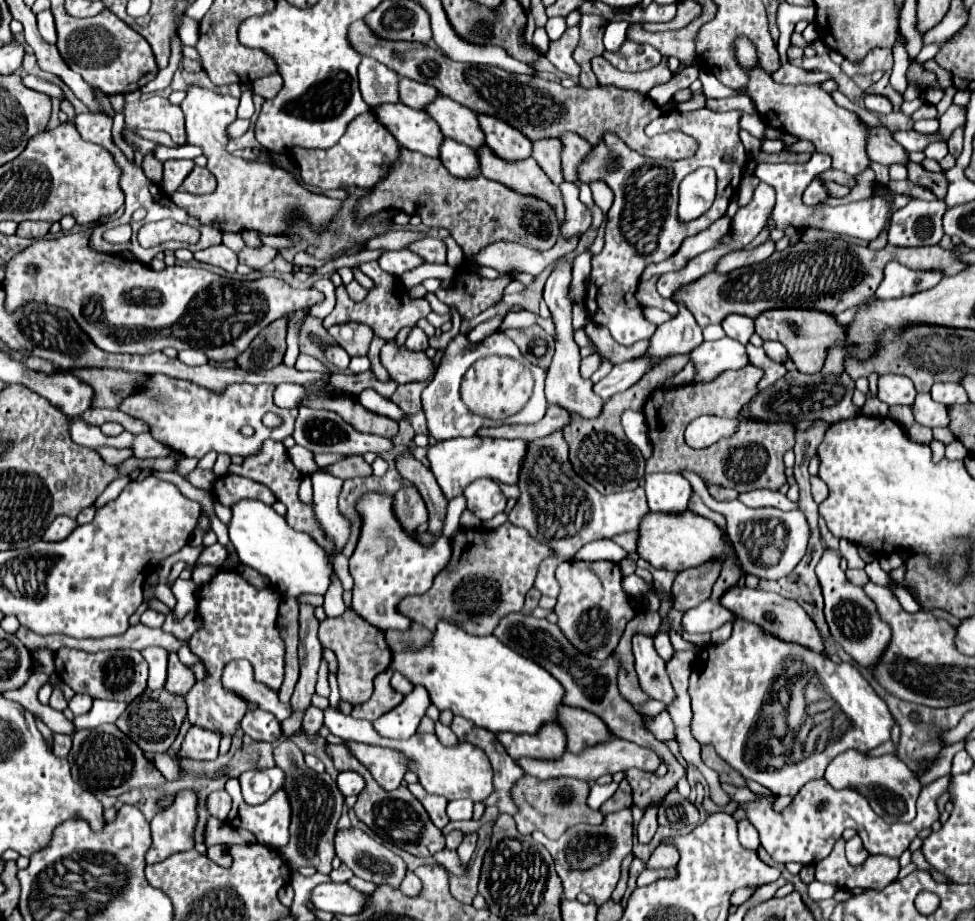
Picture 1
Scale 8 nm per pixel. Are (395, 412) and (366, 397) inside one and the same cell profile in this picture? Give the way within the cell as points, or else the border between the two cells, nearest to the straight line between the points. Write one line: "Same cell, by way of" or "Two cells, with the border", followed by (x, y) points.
Same cell, by way of (381, 406)

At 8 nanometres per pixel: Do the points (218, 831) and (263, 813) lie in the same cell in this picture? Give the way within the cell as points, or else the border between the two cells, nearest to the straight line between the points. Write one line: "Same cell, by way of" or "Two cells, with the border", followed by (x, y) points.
Two cells, with the border (225, 820), (230, 826), (232, 826), (232, 828), (244, 829), (248, 832), (251, 832), (256, 837), (257, 842)

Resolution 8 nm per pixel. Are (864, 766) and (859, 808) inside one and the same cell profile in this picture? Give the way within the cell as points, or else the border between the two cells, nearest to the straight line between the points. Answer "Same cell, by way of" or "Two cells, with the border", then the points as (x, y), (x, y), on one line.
Two cells, with the border (823, 778), (836, 790), (855, 790), (864, 798), (867, 798), (872, 810), (890, 824), (909, 824), (916, 818), (917, 801), (923, 787)

